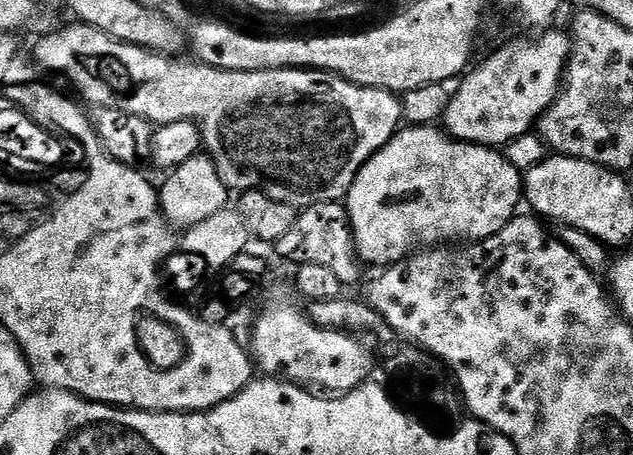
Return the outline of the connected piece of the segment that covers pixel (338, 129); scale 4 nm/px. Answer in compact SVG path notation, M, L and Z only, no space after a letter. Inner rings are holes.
M85 24L64 26L43 35L36 46L36 62L44 70L53 70L61 74L82 97L92 106L118 108L127 114L142 116L156 126L165 126L175 122L194 122L200 128L200 141L212 163L218 168L218 176L222 176L222 184L228 186L229 191L243 192L245 190L261 190L270 200L278 200L282 204L291 204L297 208L313 206L319 202L339 202L347 199L348 189L354 184L356 173L363 168L391 139L397 130L401 129L404 117L404 107L401 99L390 90L379 90L369 86L359 86L347 82L337 74L330 74L327 70L255 70L254 72L234 72L233 70L216 70L213 66L197 64L195 61L176 62L175 57L165 56L146 50L141 46L132 46L112 38L108 34Z

